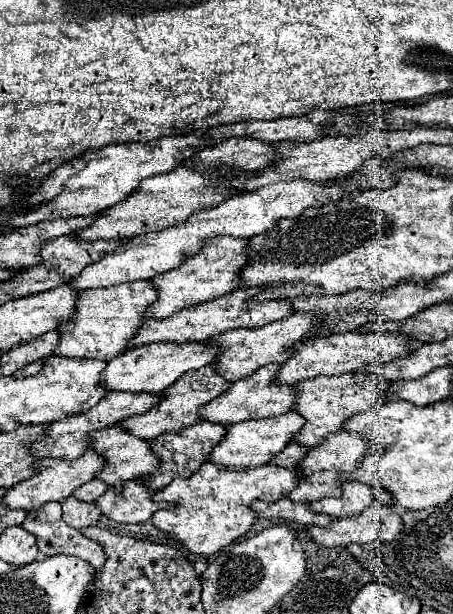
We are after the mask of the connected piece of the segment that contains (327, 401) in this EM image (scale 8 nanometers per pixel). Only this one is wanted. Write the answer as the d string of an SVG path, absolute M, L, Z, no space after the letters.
M360 372L340 374L340 376L318 376L318 378L298 382L298 384L294 384L294 388L298 392L298 398L296 398L292 410L302 414L306 424L302 426L302 432L298 432L298 436L294 436L292 442L300 442L302 446L308 446L308 448L320 444L326 434L340 432L342 422L348 420L350 416L368 410L376 402L382 404L382 400L386 400L382 396L386 382L378 382L376 376L360 374Z

